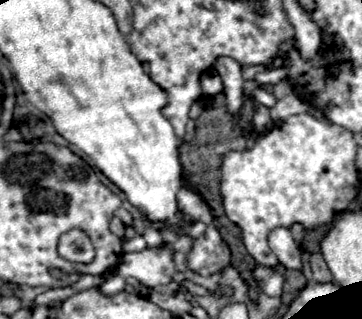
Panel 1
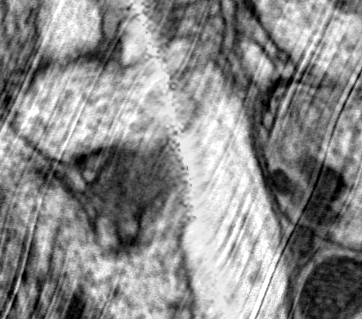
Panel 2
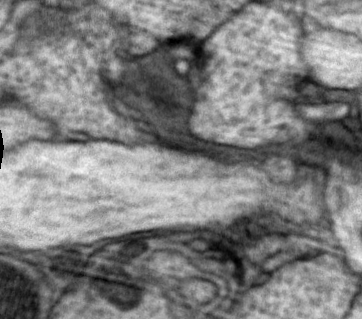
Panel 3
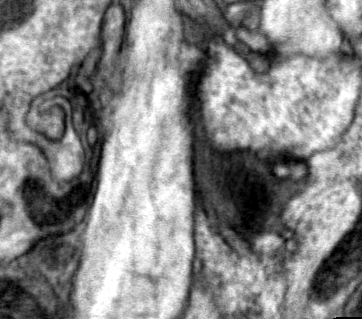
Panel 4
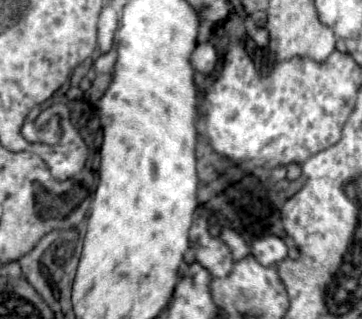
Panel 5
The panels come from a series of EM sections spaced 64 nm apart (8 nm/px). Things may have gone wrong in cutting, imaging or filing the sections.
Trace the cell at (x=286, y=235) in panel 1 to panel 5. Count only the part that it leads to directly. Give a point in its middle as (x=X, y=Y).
(x=251, y=4)

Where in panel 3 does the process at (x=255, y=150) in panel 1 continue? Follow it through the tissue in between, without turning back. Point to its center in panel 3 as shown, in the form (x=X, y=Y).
(x=256, y=54)

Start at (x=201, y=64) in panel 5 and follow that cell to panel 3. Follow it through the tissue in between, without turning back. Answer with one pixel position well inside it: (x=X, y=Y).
(x=280, y=169)

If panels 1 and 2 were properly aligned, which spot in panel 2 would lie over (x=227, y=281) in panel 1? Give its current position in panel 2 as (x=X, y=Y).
(x=186, y=22)

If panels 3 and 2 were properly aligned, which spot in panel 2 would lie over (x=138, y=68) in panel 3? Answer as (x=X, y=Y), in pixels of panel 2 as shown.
(x=100, y=218)

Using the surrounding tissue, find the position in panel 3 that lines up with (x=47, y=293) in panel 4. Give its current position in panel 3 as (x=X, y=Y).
(x=27, y=268)

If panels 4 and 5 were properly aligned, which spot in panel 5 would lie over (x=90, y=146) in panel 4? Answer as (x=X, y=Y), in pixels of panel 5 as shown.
(x=92, y=137)

